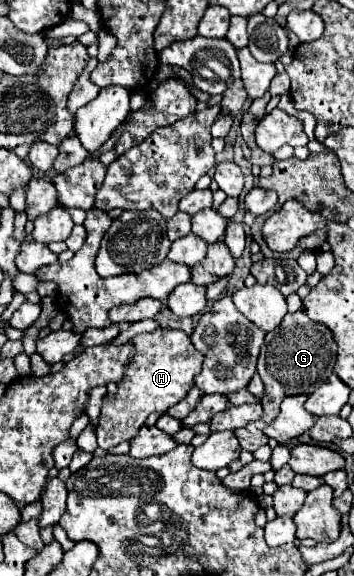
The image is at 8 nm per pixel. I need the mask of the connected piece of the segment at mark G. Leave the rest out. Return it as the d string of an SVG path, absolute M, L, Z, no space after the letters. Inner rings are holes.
M305 311L287 313L279 329L273 329L265 335L265 343L257 363L257 373L265 385L265 393L261 397L263 427L269 425L279 415L279 405L283 397L313 393L323 381L327 381L327 377L333 373L337 349L338 346L331 331L325 325L311 321L305 315Z

